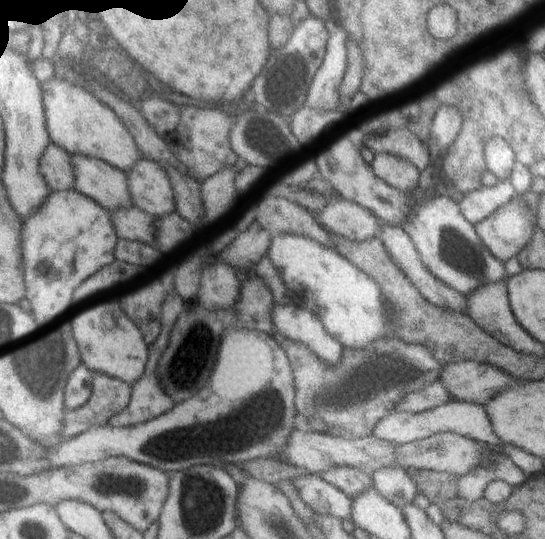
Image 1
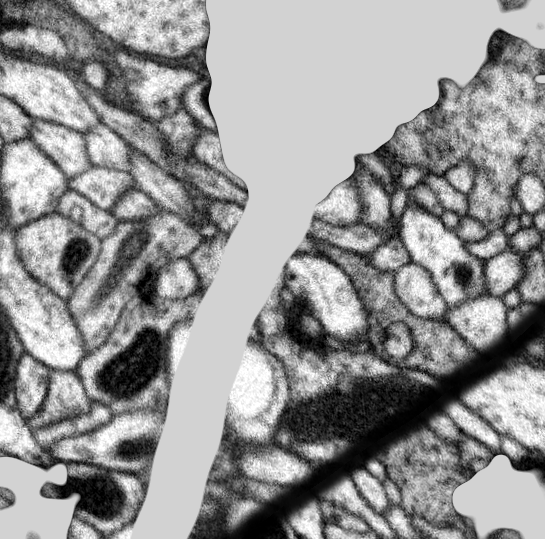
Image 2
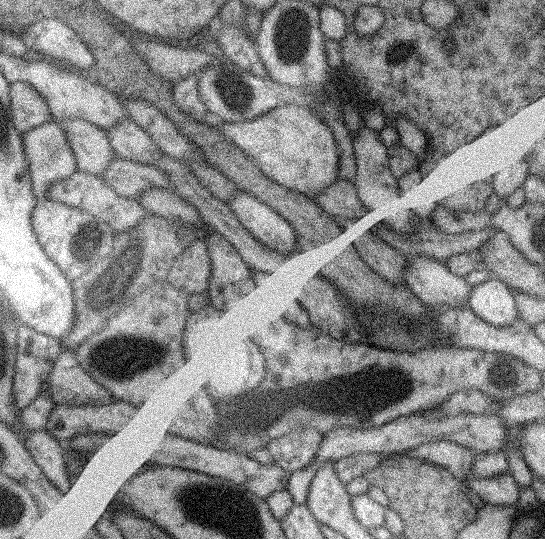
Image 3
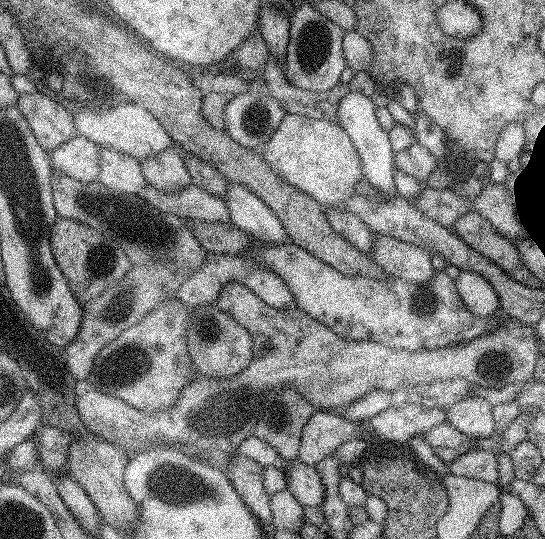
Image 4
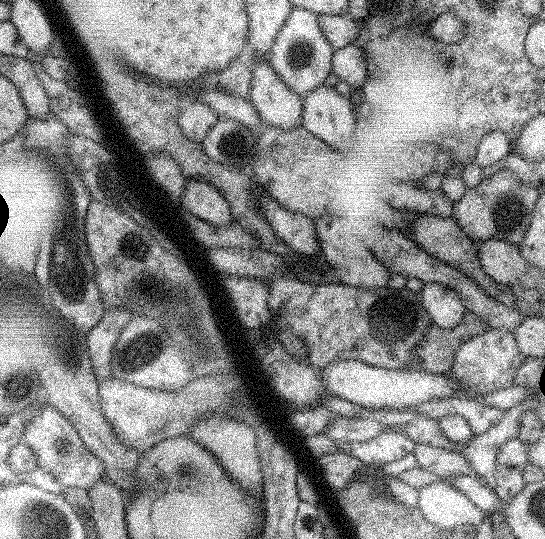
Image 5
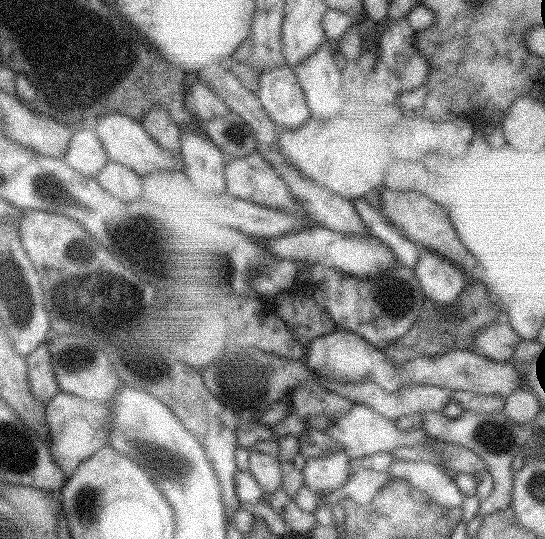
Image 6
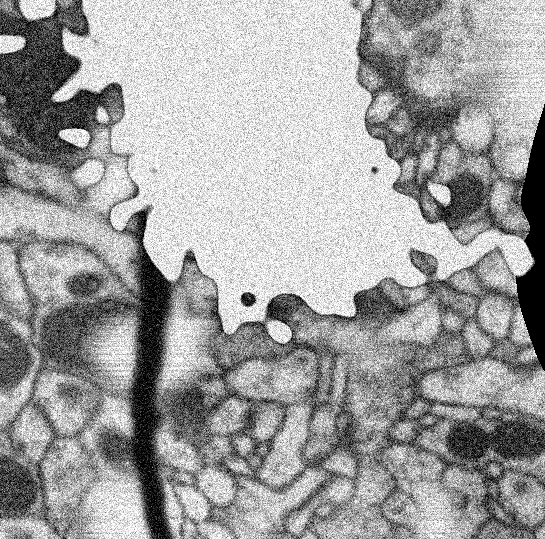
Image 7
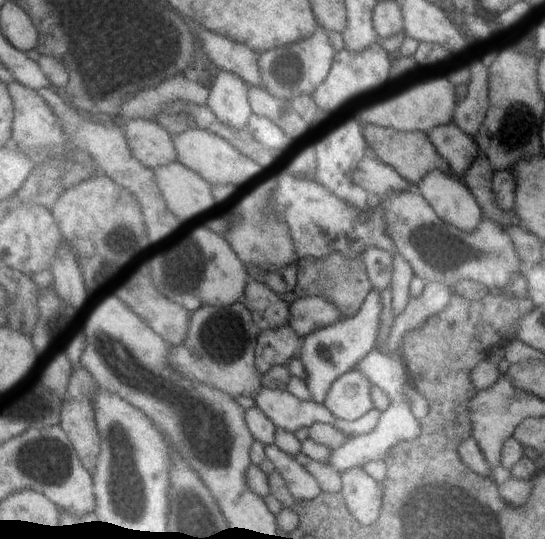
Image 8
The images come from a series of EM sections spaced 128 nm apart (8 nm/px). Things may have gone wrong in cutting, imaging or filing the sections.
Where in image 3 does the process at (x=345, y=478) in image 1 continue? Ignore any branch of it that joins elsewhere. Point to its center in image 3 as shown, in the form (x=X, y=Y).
(x=294, y=452)

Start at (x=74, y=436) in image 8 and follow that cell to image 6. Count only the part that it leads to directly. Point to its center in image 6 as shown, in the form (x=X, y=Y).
(x=77, y=427)

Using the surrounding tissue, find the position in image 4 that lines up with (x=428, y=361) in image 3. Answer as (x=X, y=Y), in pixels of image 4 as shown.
(x=416, y=347)

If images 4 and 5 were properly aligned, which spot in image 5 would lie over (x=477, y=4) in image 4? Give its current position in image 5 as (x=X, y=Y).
(x=467, y=10)

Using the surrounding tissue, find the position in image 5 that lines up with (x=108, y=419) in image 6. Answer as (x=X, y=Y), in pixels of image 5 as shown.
(x=162, y=412)

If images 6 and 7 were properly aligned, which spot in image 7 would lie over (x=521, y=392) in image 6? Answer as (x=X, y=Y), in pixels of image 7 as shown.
(x=494, y=399)

